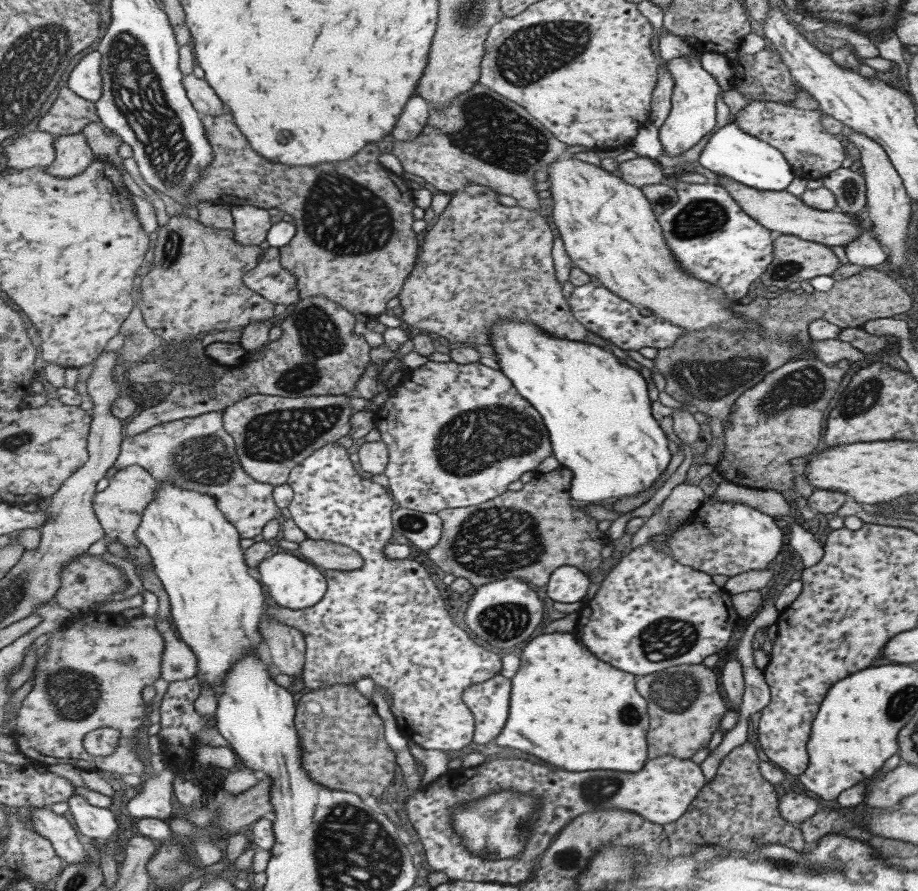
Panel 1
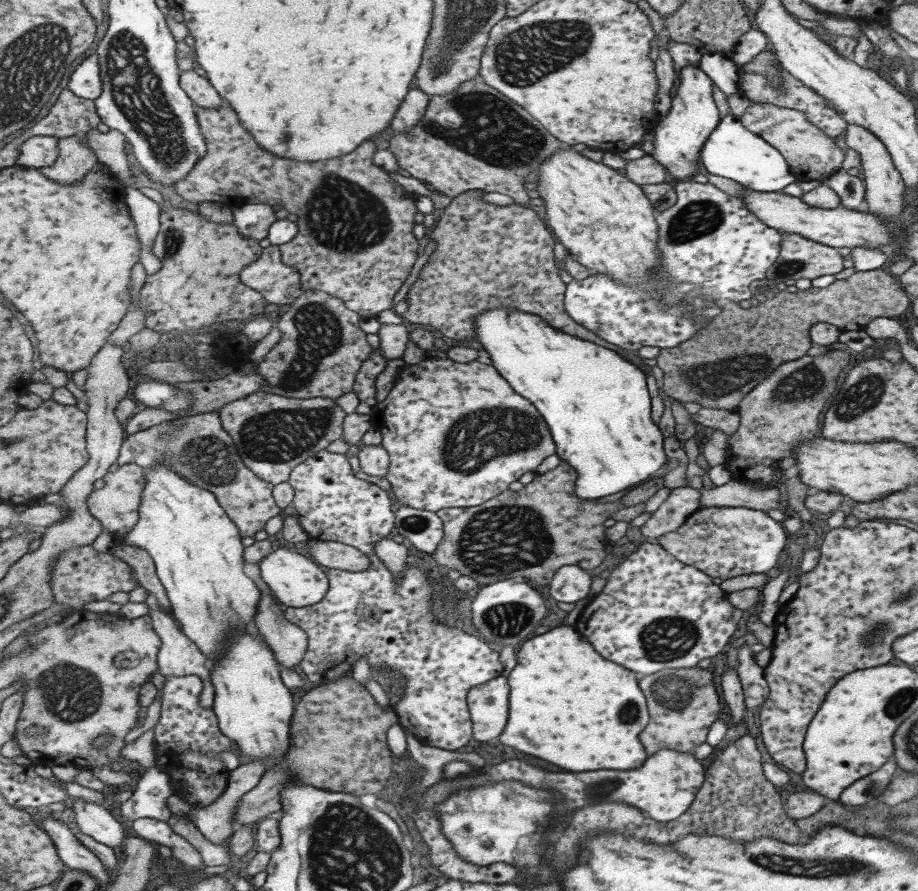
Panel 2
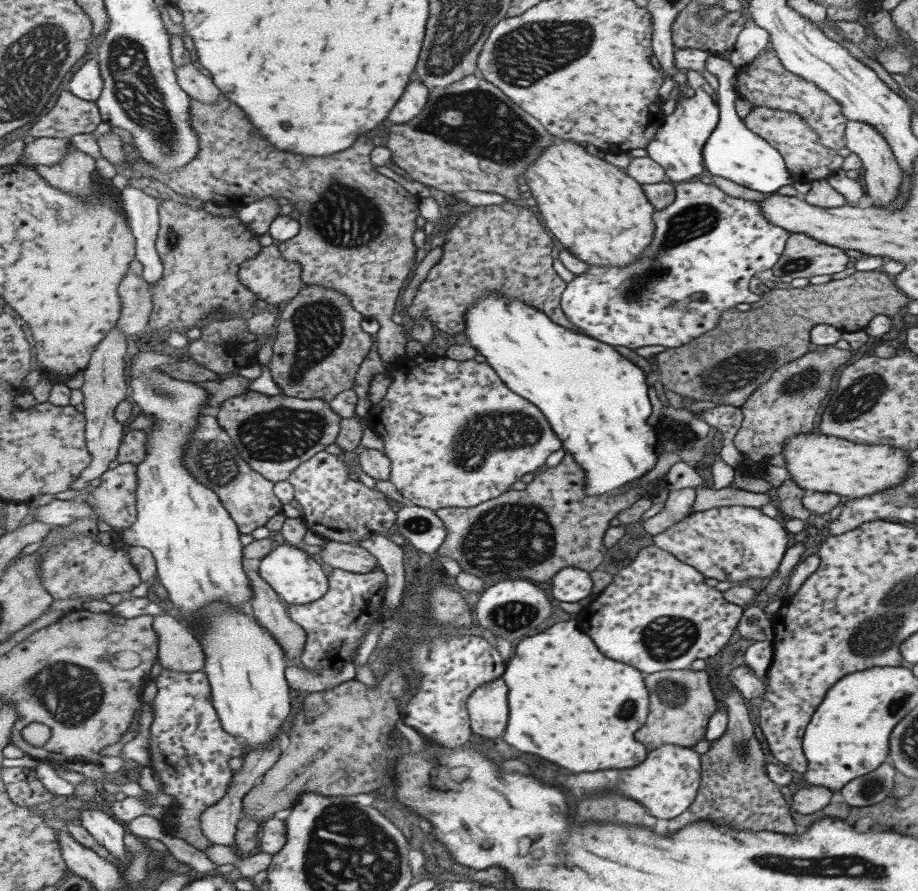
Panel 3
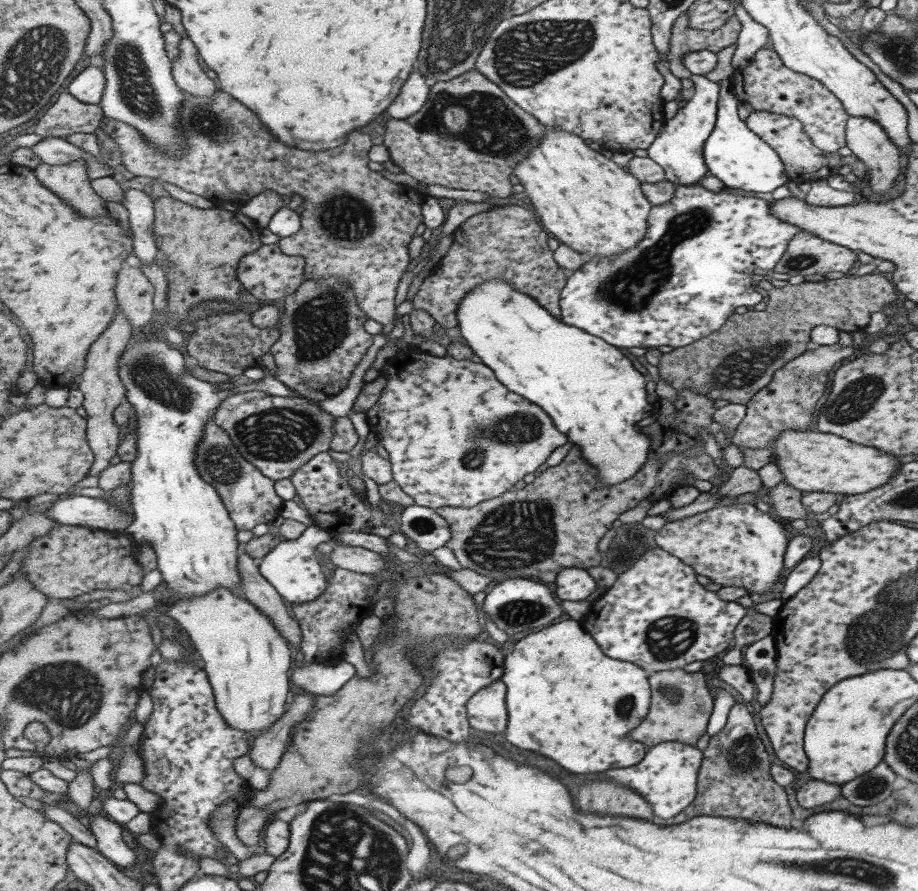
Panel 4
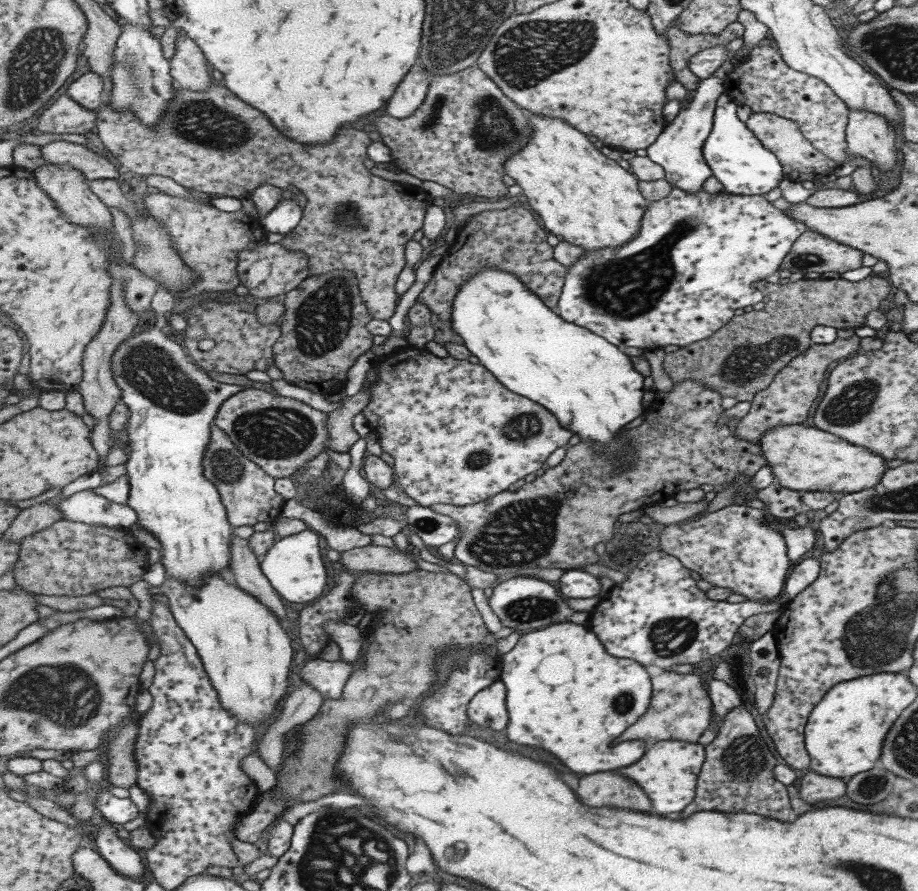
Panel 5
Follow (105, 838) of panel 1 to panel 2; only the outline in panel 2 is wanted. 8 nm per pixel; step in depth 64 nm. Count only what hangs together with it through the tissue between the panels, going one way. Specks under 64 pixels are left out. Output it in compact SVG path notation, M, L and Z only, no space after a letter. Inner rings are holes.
M77 802L75 804L77 814L77 826L83 834L95 838L101 844L107 844L109 848L119 848L125 840L125 828L121 822L103 806Z

